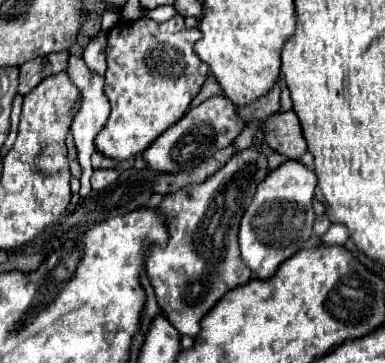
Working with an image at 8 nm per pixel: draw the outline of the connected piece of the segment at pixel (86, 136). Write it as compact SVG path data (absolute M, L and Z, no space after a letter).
M71 55L71 59L69 59L69 67L67 67L67 73L69 73L69 77L73 79L73 83L79 85L81 95L83 95L81 109L79 109L79 113L75 115L73 125L71 125L71 133L73 133L73 139L75 139L77 151L79 151L79 163L81 163L81 167L83 167L79 195L81 195L81 197L87 197L87 195L91 193L89 177L91 177L93 169L91 169L91 161L89 161L89 159L91 159L91 153L95 151L95 143L93 143L93 141L95 141L95 135L101 131L101 127L107 123L107 117L109 117L109 113L111 113L111 105L109 105L109 101L107 101L107 95L103 93L103 77L97 75L97 73L93 73L93 71L85 65L83 57Z

